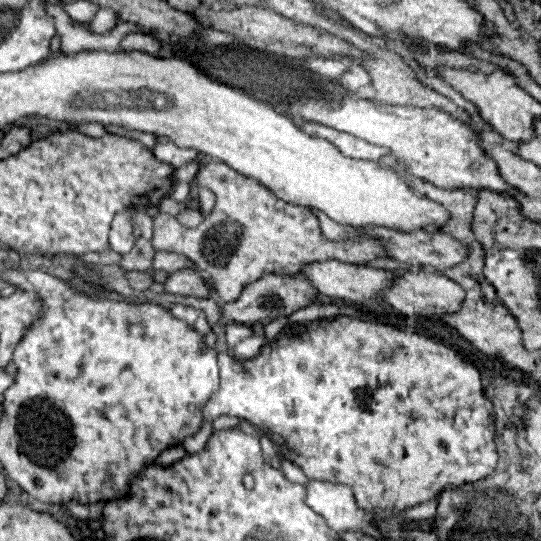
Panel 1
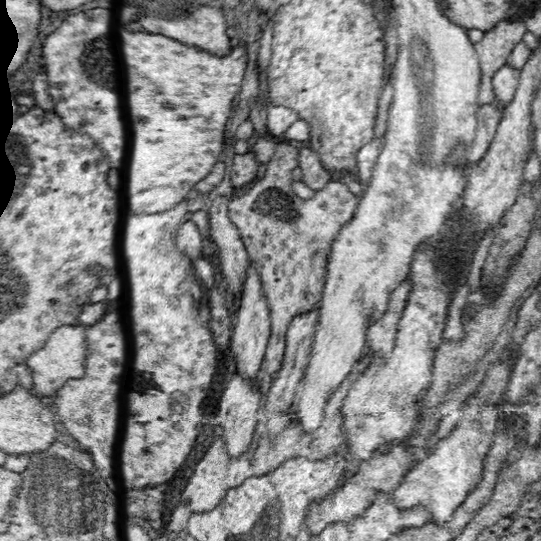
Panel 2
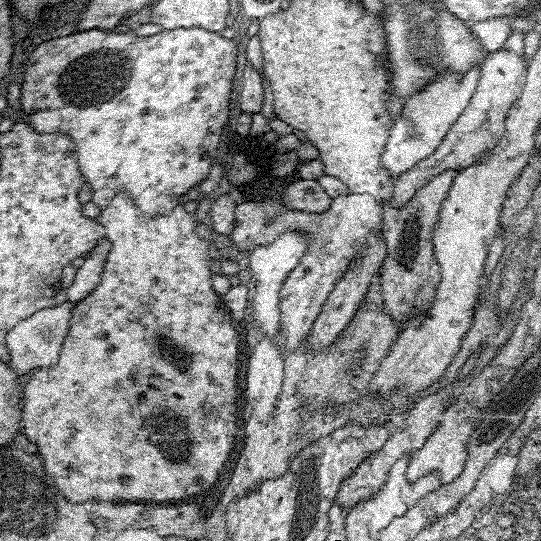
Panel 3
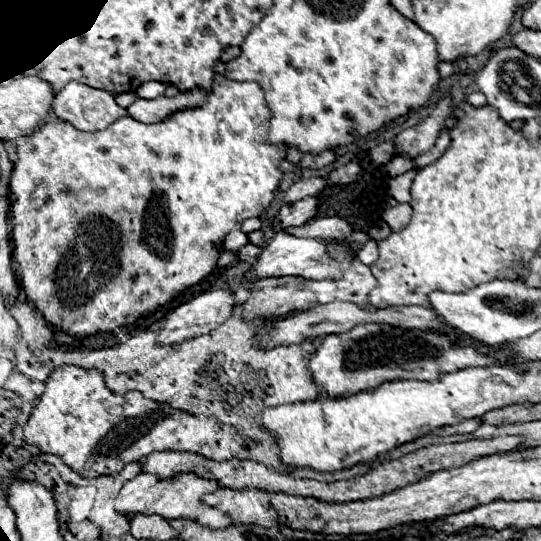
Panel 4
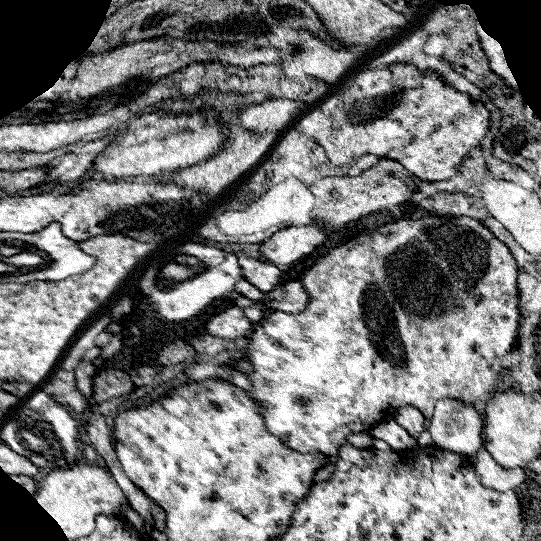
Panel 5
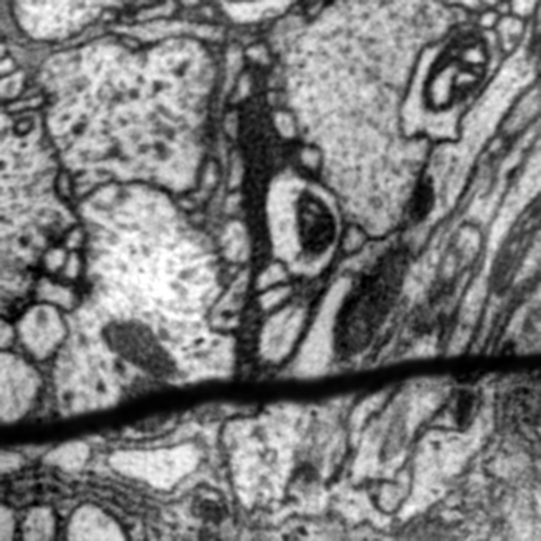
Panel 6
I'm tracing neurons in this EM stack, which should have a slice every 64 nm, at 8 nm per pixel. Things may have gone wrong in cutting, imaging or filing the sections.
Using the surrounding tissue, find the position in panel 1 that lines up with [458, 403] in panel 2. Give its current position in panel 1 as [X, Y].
[421, 83]

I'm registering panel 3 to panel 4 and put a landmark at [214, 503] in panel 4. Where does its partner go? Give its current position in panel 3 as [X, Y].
[423, 458]

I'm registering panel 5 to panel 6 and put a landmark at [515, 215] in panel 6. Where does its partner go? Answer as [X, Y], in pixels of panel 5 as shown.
[72, 128]

